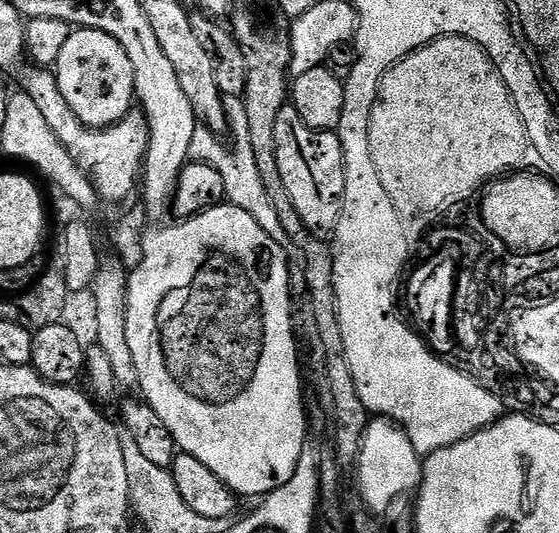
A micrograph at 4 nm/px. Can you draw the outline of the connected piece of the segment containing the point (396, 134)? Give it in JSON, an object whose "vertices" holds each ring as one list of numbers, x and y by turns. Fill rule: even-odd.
{"vertices":[[452,35,437,37,431,43,419,47,414,53,407,54,404,59,395,63,382,75,377,86,375,107,371,111,371,119,369,120,369,146,371,147,371,159,375,163,375,171,379,171,380,183,383,185,383,189,387,191,393,206,402,214,413,213,413,217,417,219,427,211,437,209,443,201,471,191,487,175,495,173,499,169,517,165,523,159,523,155,529,155,531,151,535,151,535,147,527,135,527,127,515,107,513,97,507,91,495,63,487,55,487,51,483,51,483,47,479,47,477,41]]}

